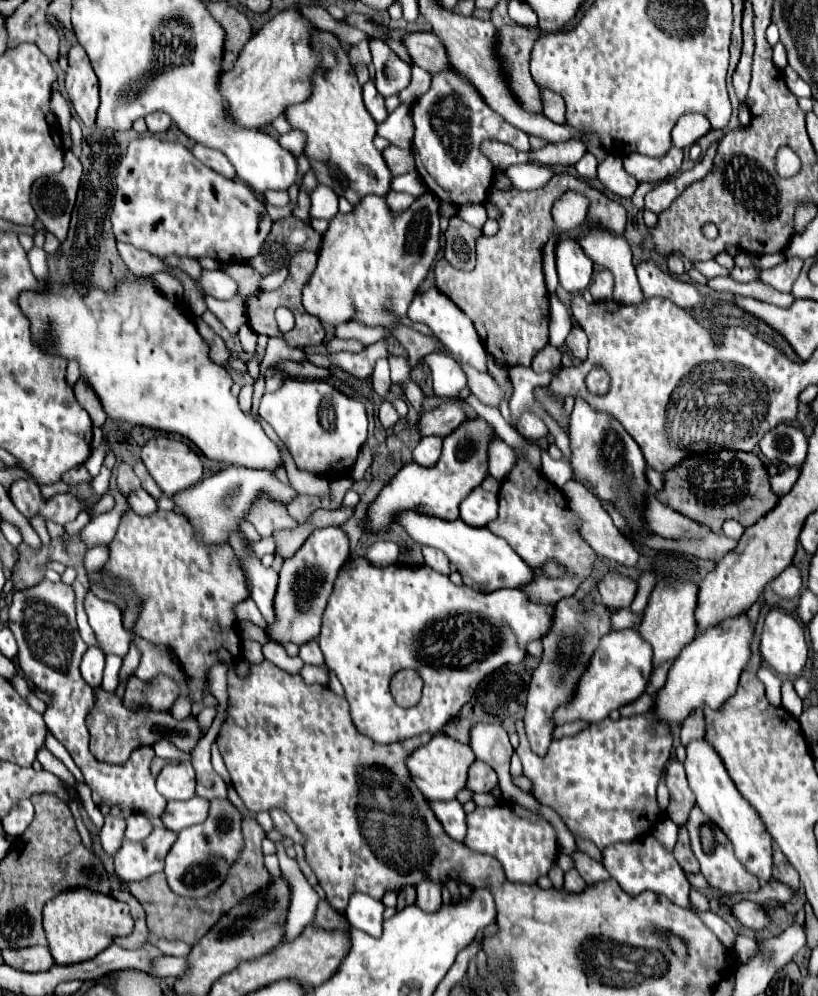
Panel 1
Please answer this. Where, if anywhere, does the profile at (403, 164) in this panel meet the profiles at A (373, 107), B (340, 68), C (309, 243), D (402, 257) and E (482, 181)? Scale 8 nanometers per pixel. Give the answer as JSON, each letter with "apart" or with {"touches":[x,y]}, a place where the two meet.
{"A":"apart","B":{"touches":[386,164]},"C":"apart","D":"apart","E":{"touches":[414,159]}}

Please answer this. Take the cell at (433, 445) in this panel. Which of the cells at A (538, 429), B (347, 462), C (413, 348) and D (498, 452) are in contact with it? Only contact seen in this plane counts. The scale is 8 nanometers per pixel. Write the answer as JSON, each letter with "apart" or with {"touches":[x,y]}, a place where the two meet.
{"A":"apart","B":"apart","C":"apart","D":"apart"}

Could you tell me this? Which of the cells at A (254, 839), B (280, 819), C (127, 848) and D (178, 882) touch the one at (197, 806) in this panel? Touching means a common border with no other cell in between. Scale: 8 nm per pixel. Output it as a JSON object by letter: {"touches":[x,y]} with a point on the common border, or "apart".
{"A":"apart","B":"apart","C":{"touches":[170,830]},"D":{"touches":[196,823]}}

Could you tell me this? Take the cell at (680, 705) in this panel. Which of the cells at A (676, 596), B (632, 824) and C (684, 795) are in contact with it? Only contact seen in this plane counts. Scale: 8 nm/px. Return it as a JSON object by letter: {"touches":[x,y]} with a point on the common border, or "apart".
{"A":{"touches":[686,645]},"B":{"touches":[660,717]},"C":"apart"}

